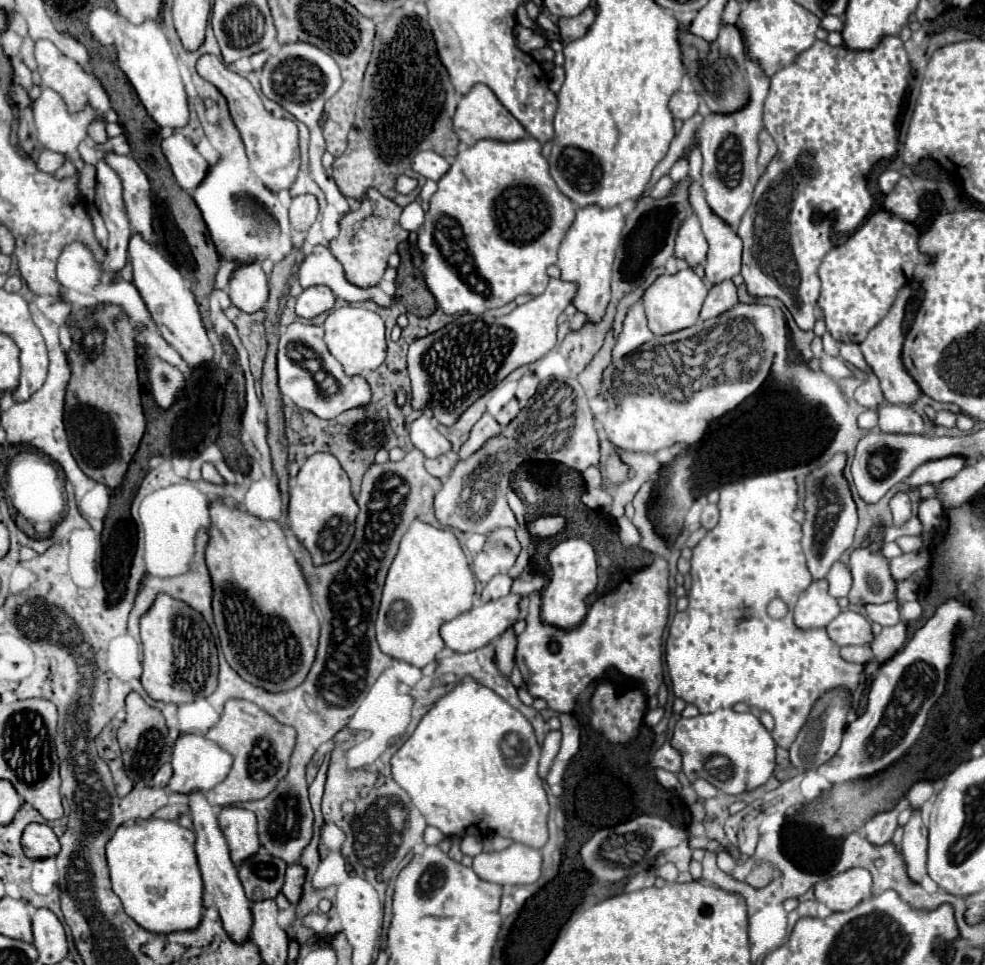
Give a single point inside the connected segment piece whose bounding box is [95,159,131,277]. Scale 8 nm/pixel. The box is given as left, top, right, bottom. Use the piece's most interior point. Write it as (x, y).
(108, 192)

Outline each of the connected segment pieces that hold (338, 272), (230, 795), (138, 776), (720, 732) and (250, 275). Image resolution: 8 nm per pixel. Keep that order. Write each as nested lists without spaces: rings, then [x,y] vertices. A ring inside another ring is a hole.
[[[315,247],[313,253],[301,263],[299,271],[297,271],[297,279],[301,283],[301,287],[313,287],[313,285],[325,285],[333,291],[335,297],[349,301],[349,303],[357,303],[357,301],[373,301],[379,307],[393,307],[395,297],[387,295],[379,285],[375,287],[357,287],[351,285],[345,279],[345,271],[341,267],[341,263],[333,257],[333,253],[327,247]]]
[[[245,699],[227,701],[219,723],[207,731],[207,737],[217,741],[219,747],[233,755],[233,767],[219,785],[205,793],[207,801],[211,805],[225,807],[267,797],[267,793],[271,793],[271,789],[275,789],[275,785],[287,775],[289,757],[295,747],[295,735],[295,729],[275,721],[275,717],[259,709],[255,703]]]
[[[131,691],[125,697],[125,703],[127,703],[127,717],[117,731],[117,739],[119,739],[121,751],[123,751],[125,771],[135,783],[149,785],[153,775],[161,767],[161,755],[163,755],[163,751],[167,749],[167,743],[169,743],[169,729],[165,725],[163,713],[157,707],[147,705],[135,691]]]
[[[717,709],[693,719],[679,719],[669,743],[681,753],[683,773],[689,783],[701,777],[729,795],[739,795],[763,785],[775,769],[775,743],[771,733],[751,713]]]
[[[259,263],[241,265],[233,271],[229,281],[229,299],[235,307],[245,313],[255,313],[265,307],[267,297],[267,275],[263,273]]]

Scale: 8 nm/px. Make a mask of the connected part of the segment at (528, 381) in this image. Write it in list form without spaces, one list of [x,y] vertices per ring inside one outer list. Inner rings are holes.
[[[525,373],[525,375],[521,377],[519,387],[517,387],[517,399],[519,399],[519,403],[521,403],[523,407],[525,407],[527,401],[533,397],[533,393],[535,393],[535,389],[537,389],[537,383],[539,383],[539,379],[537,379],[533,373]]]

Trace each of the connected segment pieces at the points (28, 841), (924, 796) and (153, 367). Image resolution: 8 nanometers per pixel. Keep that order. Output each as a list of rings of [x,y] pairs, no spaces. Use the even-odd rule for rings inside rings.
[[[31,823],[23,831],[23,851],[29,859],[47,859],[59,853],[59,839],[49,825]]]
[[[919,781],[919,783],[915,783],[915,785],[911,787],[911,791],[909,791],[909,795],[907,795],[907,801],[909,801],[911,809],[923,809],[923,807],[931,801],[933,793],[935,793],[935,785],[933,785],[933,783],[929,783],[929,781]]]
[[[151,361],[147,365],[147,371],[149,371],[149,381],[153,387],[157,405],[161,405],[163,409],[169,409],[173,405],[173,401],[177,399],[177,395],[183,393],[185,385],[187,385],[185,375],[177,367],[173,367],[165,361]]]

